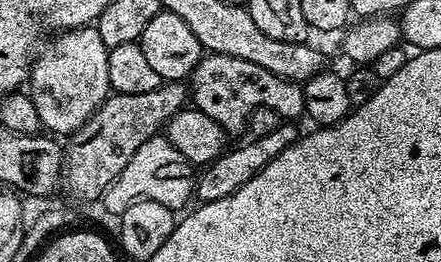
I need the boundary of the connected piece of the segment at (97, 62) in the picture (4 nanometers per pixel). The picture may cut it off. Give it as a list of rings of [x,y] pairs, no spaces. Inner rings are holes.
[[[90,25],[78,26],[76,30],[64,30],[38,51],[31,63],[29,93],[37,108],[39,125],[44,131],[55,136],[74,134],[108,98],[111,90],[108,49],[105,40],[101,40],[98,29]]]

